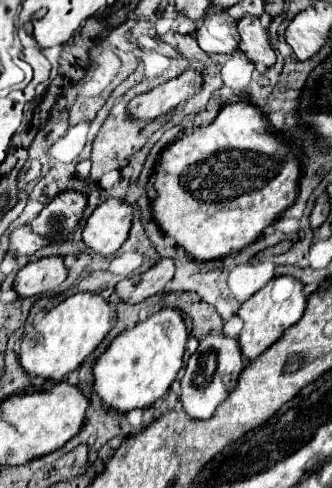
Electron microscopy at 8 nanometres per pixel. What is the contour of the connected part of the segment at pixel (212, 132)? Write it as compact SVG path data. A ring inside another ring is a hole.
M231 102L209 126L197 128L191 136L181 136L163 150L155 170L157 200L153 202L153 216L161 230L175 238L191 258L203 262L225 258L253 244L295 202L299 178L301 164L295 150L273 132L267 116L251 102Z

